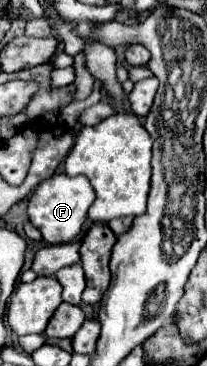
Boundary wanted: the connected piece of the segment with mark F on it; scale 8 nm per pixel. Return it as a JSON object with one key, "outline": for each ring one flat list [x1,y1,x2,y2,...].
{"outline":[[55,173,53,177,45,179,45,183,39,183,39,187,33,191,33,195,29,197,29,221,41,231,43,239,51,245,59,245,59,243,69,243,73,241,85,223,85,211,89,207,85,207,87,203,91,205,95,199,95,191,89,183,89,179,85,179,83,175,77,177,69,177,65,173]]}

